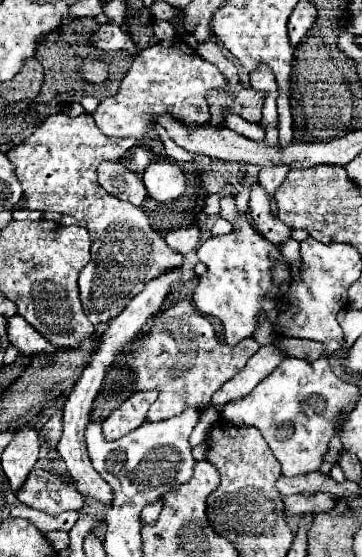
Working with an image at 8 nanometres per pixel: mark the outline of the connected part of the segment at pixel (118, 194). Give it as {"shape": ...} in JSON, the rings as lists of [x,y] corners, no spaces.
{"shape":[[[103,162],[99,166],[99,184],[103,190],[119,200],[127,200],[133,206],[141,206],[147,198],[147,188],[143,180],[129,172],[121,162]]]}

